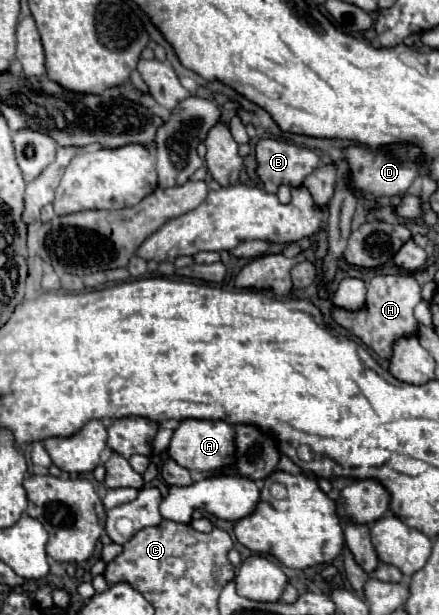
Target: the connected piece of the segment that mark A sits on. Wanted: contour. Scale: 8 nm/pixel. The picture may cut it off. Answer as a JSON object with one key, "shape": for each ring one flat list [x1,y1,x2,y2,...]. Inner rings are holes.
{"shape":[[182,420,174,430,168,454,180,466,198,472,214,472,234,466,236,444,234,444,234,426,224,420]]}

